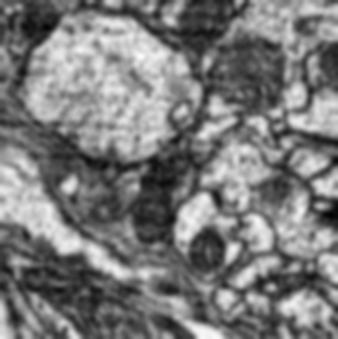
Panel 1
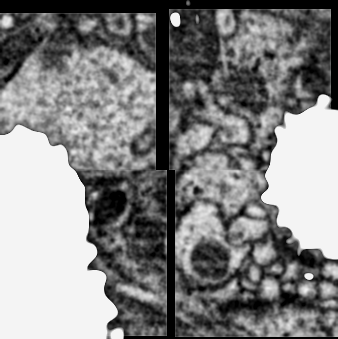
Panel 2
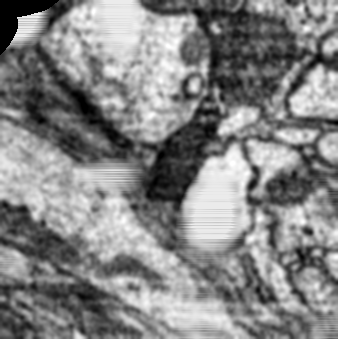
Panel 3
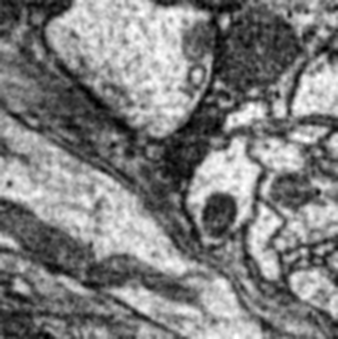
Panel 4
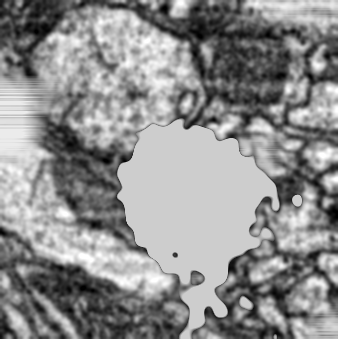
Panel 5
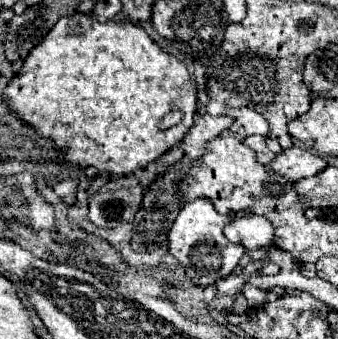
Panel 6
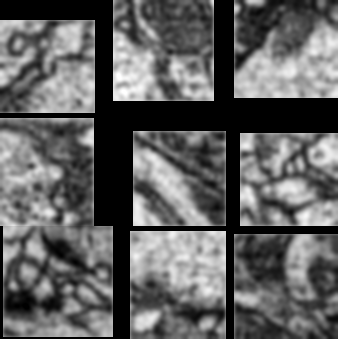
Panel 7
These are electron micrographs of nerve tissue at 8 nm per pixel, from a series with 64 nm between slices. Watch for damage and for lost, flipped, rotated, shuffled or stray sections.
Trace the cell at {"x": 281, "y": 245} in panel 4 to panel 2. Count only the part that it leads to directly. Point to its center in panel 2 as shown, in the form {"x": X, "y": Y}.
{"x": 223, "y": 172}

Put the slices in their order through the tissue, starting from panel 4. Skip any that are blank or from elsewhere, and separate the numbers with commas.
4, 3, 5, 1, 6, 2, 7

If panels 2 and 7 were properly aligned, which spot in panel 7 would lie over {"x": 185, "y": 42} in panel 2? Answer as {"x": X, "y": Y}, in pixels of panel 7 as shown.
{"x": 181, "y": 20}

